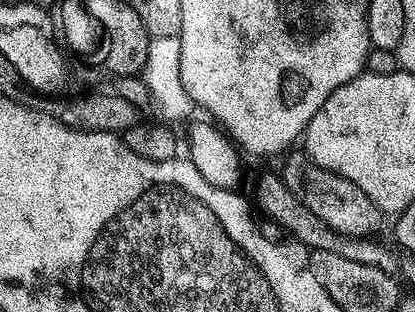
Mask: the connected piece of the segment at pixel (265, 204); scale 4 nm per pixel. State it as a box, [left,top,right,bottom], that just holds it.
[255,174,399,273]

